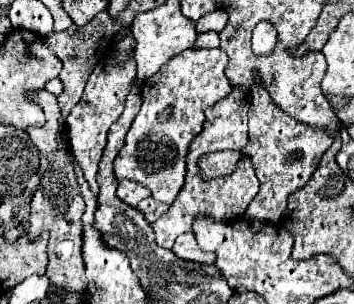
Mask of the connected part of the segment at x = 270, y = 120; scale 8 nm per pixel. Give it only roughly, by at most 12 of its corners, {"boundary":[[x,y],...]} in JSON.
{"boundary":[[251,90],[243,150],[199,158],[207,182],[251,158],[261,182],[251,220],[279,224],[333,136]]}

